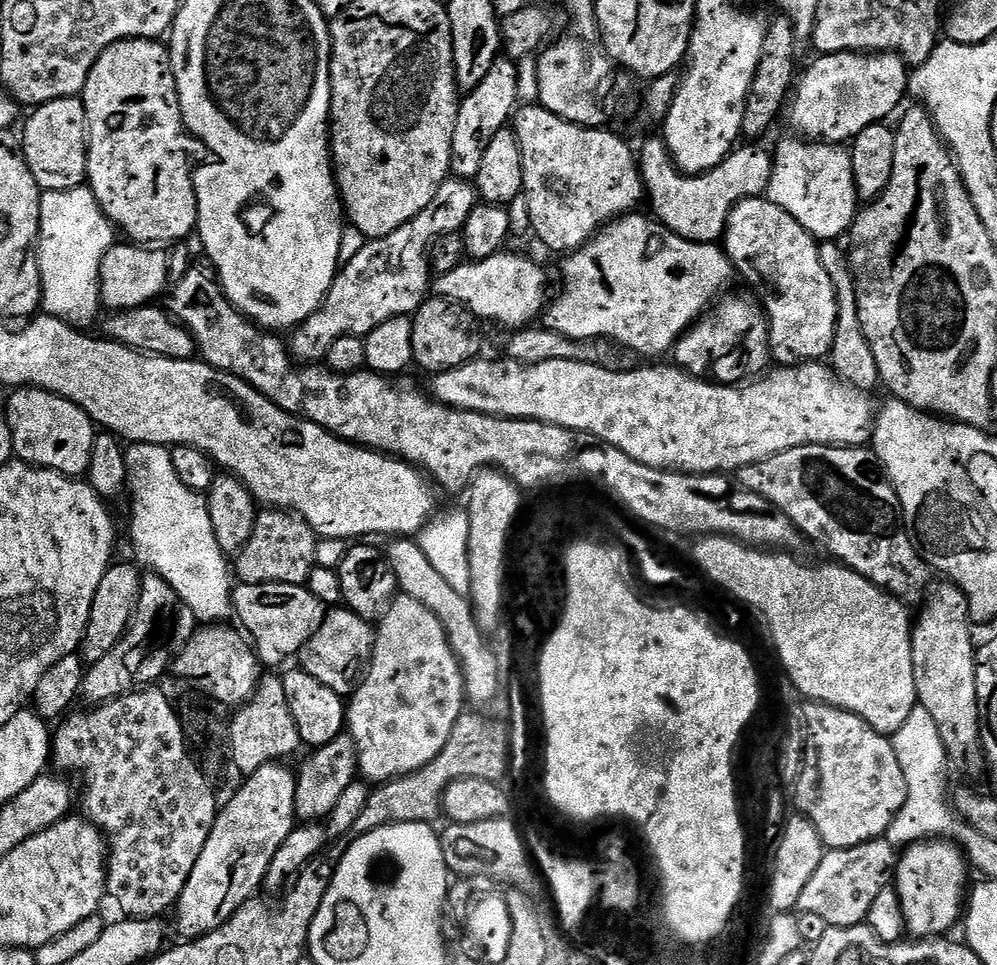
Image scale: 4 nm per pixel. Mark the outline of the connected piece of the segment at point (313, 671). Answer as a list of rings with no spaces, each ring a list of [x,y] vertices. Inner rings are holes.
[[[336,606],[325,615],[318,634],[308,643],[303,653],[303,671],[309,672],[322,686],[330,686],[334,694],[342,698],[351,697],[361,683],[362,677],[372,662],[372,648],[376,644],[373,625],[365,617],[347,606]]]

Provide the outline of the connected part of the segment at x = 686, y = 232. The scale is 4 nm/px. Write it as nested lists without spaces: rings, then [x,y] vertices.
[[[660,138],[646,141],[642,150],[640,149],[638,158],[641,182],[646,189],[646,200],[647,203],[652,203],[652,208],[656,211],[655,219],[674,234],[695,244],[711,244],[719,241],[724,235],[728,215],[732,213],[733,206],[743,200],[749,200],[751,196],[765,195],[773,163],[768,152],[764,153],[760,148],[740,146],[733,150],[716,168],[711,168],[708,172],[701,172],[698,176],[689,176],[672,163],[667,147]]]

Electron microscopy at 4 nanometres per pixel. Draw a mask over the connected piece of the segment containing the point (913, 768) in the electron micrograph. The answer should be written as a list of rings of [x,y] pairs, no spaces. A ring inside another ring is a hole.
[[[918,706],[910,710],[910,718],[906,718],[906,722],[897,732],[891,733],[890,739],[894,746],[894,754],[898,754],[898,766],[902,768],[902,774],[905,775],[908,797],[902,810],[896,815],[896,821],[888,828],[886,839],[893,846],[907,846],[927,841],[929,838],[952,838],[956,832],[958,817],[950,807],[949,797],[944,797],[944,775],[948,772],[950,761],[942,746],[942,734],[938,734],[938,726],[934,723],[934,718],[924,708]]]

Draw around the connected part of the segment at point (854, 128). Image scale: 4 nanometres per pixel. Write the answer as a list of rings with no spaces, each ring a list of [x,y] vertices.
[[[835,52],[829,56],[820,54],[815,57],[817,60],[809,66],[804,72],[804,77],[799,77],[798,83],[794,88],[794,95],[790,100],[790,112],[792,108],[792,128],[793,133],[799,134],[801,137],[807,138],[809,141],[820,142],[824,141],[834,145],[843,145],[845,142],[850,142],[858,134],[862,134],[862,130],[866,130],[866,126],[874,126],[875,124],[887,121],[888,115],[899,106],[908,96],[908,78],[910,75],[909,65],[904,63],[901,56],[897,56],[893,52],[884,52],[881,54],[865,54],[862,52]]]

